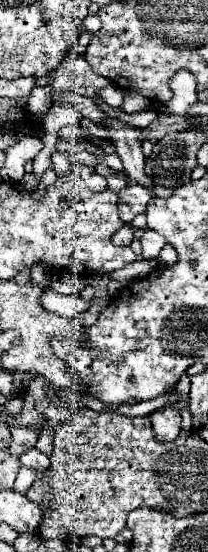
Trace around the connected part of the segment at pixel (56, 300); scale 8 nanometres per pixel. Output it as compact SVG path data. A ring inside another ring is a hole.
M44 290L40 298L40 306L44 306L48 312L54 312L64 318L76 318L78 314L86 312L90 302L84 302L78 294L74 296L64 296L54 290Z

